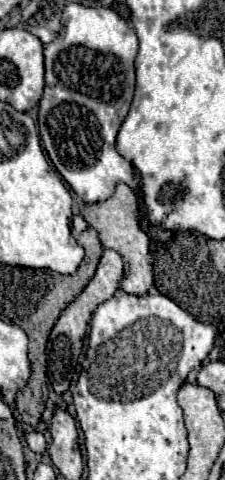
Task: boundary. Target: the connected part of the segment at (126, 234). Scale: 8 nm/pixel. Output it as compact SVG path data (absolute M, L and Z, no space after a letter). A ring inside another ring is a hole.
M120 182L110 200L84 204L82 206L82 216L88 222L88 226L98 232L98 238L100 238L104 248L112 248L124 258L124 276L120 288L124 292L128 292L128 294L144 294L144 292L148 292L148 288L152 286L152 280L154 280L150 254L148 254L150 240L148 240L146 232L140 226L138 198L136 198L134 190Z

